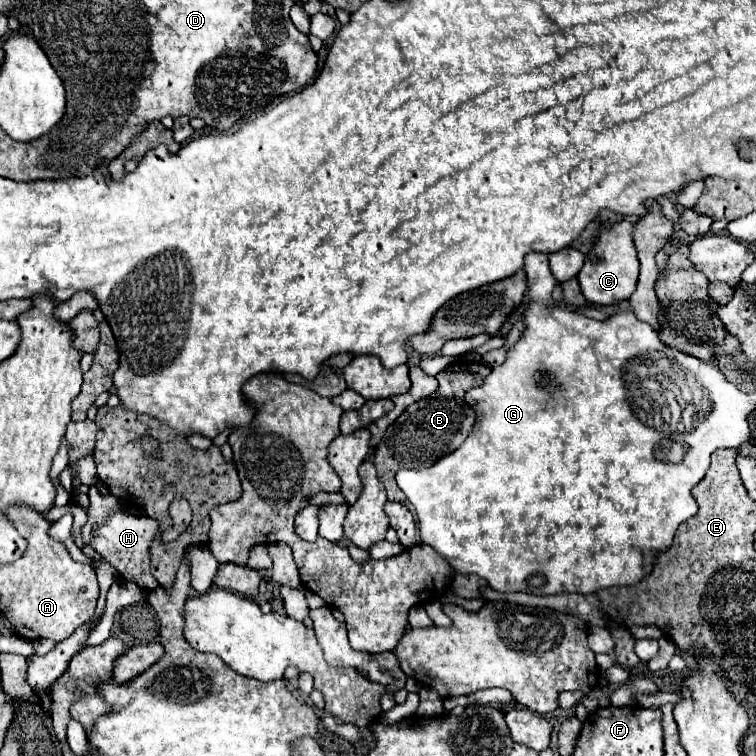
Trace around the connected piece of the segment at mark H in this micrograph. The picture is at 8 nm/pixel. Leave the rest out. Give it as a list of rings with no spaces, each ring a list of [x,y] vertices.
[[[113,512],[109,522],[103,526],[95,526],[91,546],[101,552],[123,576],[123,580],[135,582],[145,592],[157,588],[157,580],[151,574],[151,542],[159,534],[159,524],[147,516],[131,516],[127,512]]]

